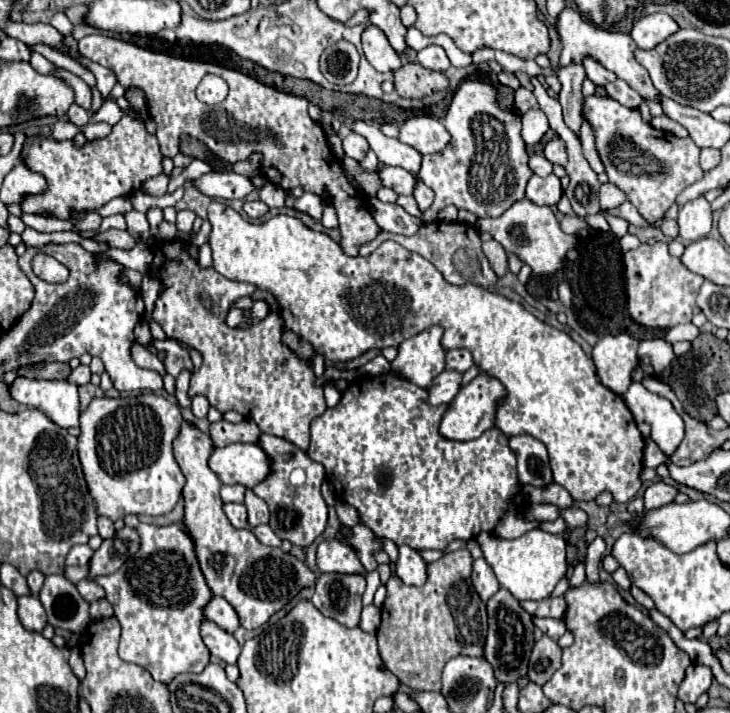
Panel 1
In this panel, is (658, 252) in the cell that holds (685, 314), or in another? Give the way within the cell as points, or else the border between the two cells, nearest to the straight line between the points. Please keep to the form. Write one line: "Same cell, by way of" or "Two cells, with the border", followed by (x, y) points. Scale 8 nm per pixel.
Same cell, by way of (682, 307)

